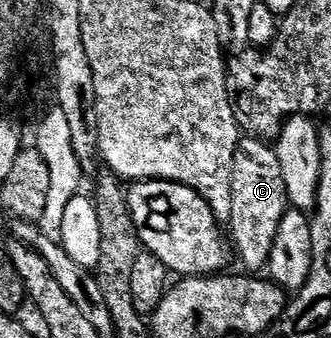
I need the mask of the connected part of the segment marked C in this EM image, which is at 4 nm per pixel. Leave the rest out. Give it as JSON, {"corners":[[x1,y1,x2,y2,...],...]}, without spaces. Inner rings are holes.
{"corners":[[250,135,239,142,235,153,235,174,231,188,233,207,231,208,230,236,233,245,239,248,244,270,263,271,268,268,271,252,277,239,278,228,289,210,285,175,281,171,281,159,268,142]]}

